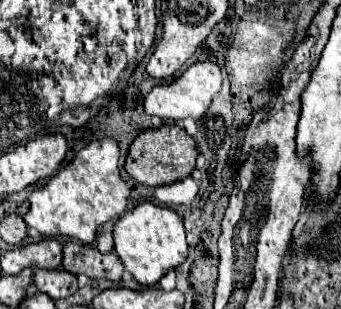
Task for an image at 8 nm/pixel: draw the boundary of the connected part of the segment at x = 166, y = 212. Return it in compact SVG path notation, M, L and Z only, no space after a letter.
M141 203L133 211L127 211L113 227L115 253L123 261L125 269L141 283L155 285L169 269L181 265L187 257L187 241L181 217L169 209L153 203Z

